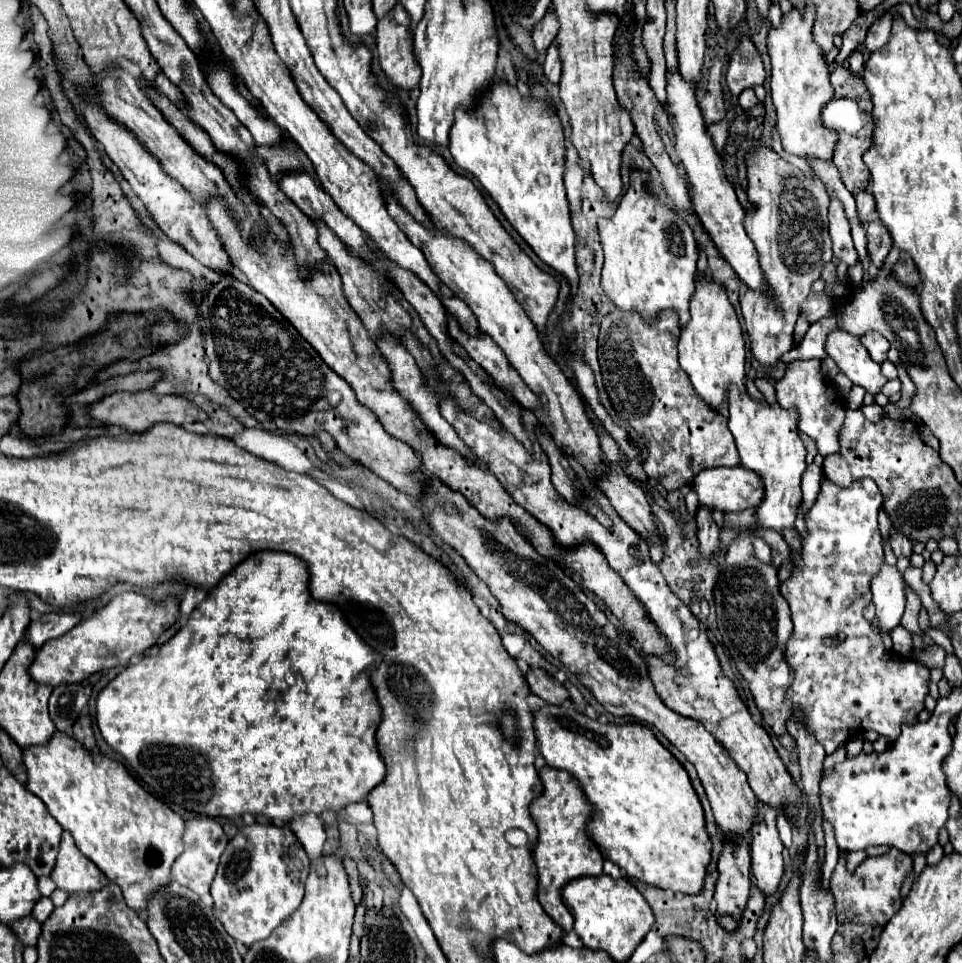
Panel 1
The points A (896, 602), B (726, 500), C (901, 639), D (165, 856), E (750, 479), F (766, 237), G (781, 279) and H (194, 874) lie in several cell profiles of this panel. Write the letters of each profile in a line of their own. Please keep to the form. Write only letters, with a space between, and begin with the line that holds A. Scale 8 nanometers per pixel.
A
B E
C
D
F G
H

